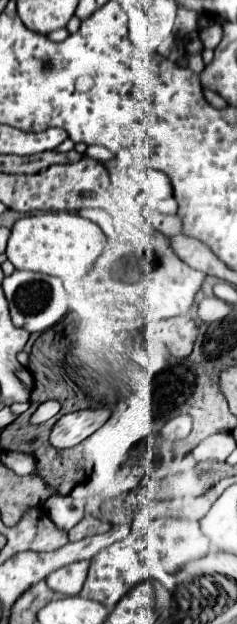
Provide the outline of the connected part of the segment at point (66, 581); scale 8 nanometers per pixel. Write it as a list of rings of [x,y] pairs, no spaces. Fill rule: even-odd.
[[[77,561],[77,563],[65,565],[47,575],[45,579],[47,587],[63,595],[79,595],[83,581],[87,577],[87,567],[89,567],[89,561]]]

